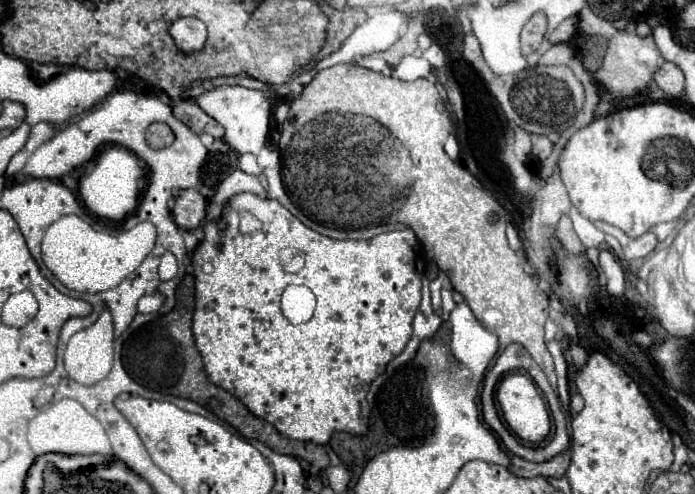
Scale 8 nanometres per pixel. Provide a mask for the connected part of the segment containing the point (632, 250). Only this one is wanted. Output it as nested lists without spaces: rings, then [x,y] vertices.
[[[598,223],[598,227],[600,227],[602,231],[614,235],[614,237],[620,241],[626,259],[642,259],[642,257],[650,255],[650,253],[654,251],[654,247],[658,245],[656,235],[650,233],[650,231],[644,233],[644,235],[640,235],[640,237],[636,237],[636,239],[632,239],[632,237],[628,237],[624,231],[620,231],[618,227],[612,227],[612,225],[606,225],[606,223]]]

